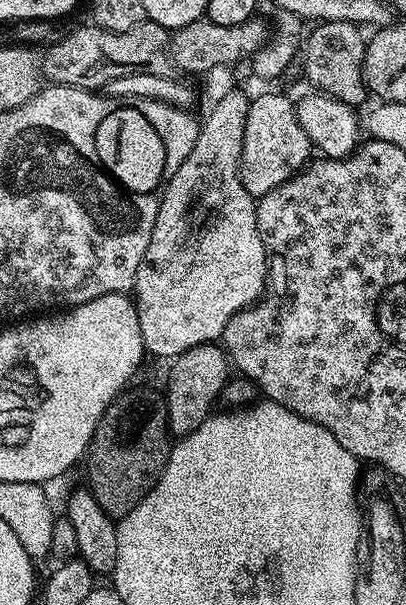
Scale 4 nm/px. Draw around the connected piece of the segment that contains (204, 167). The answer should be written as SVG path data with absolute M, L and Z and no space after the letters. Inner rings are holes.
M240 88L227 91L210 108L209 115L203 118L201 131L195 140L195 148L191 148L191 156L187 156L187 160L183 160L183 164L179 164L179 172L175 172L175 176L171 176L171 180L165 185L165 195L159 204L159 216L155 216L155 228L151 232L151 244L147 244L145 258L139 264L137 279L131 291L137 304L139 328L143 336L146 355L153 357L154 354L157 358L172 360L204 342L216 343L227 328L227 320L231 320L231 316L235 316L240 310L246 310L248 306L252 306L264 295L267 271L265 268L265 245L259 236L259 228L257 227L257 202L253 195L247 192L241 179L241 153L243 152L245 125L249 115L249 103L250 98L245 96Z

